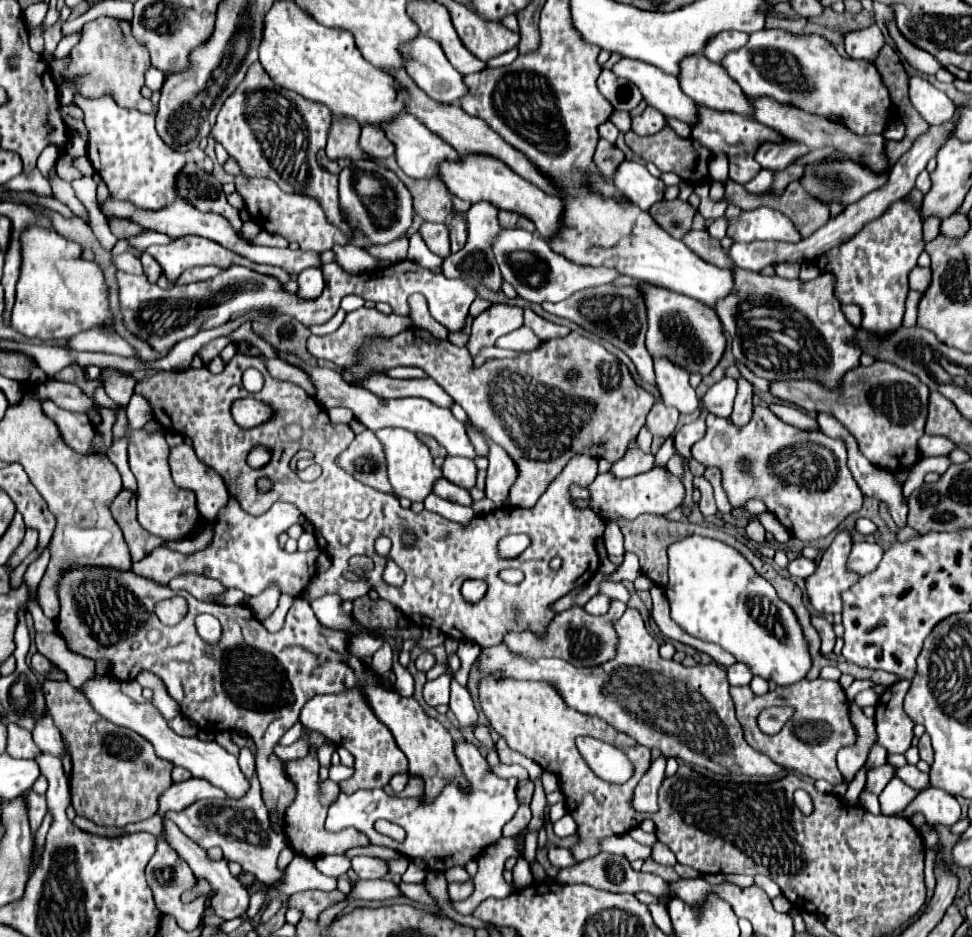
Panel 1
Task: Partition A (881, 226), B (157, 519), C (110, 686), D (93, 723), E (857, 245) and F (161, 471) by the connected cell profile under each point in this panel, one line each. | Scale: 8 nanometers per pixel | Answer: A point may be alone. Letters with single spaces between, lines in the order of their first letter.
A E
B F
C
D

